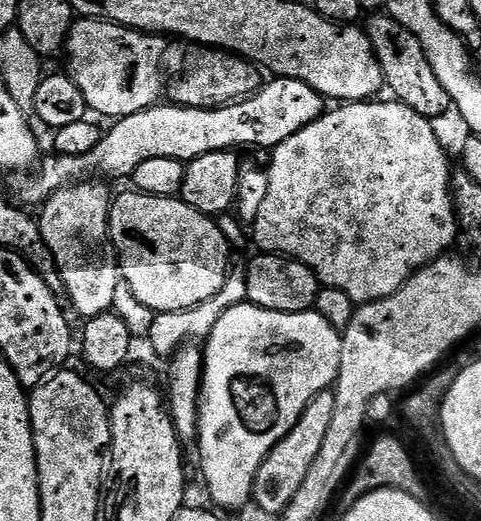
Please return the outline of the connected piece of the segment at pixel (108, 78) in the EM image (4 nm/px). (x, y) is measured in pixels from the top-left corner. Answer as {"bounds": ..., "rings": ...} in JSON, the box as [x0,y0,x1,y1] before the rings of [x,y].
{"bounds":[64,19,166,118],"rings":[[[75,19],[66,35],[64,56],[70,59],[68,74],[80,86],[87,109],[109,118],[121,118],[159,103],[164,96],[162,55],[166,44],[162,40],[165,39],[161,35],[124,28],[109,20]]]}

